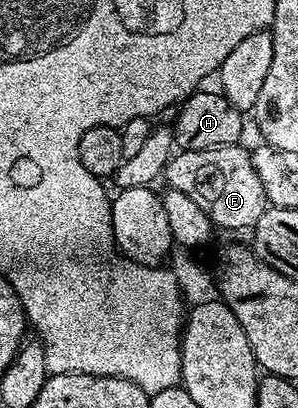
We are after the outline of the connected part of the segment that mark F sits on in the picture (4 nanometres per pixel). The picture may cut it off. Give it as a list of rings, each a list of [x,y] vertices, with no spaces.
[[[239,143],[225,145],[224,147],[212,147],[204,151],[184,149],[175,152],[166,165],[164,181],[167,182],[165,184],[169,188],[182,191],[184,195],[188,195],[188,199],[192,199],[192,203],[196,203],[196,207],[200,207],[200,211],[204,211],[204,215],[208,215],[208,219],[217,228],[219,225],[222,229],[249,230],[260,219],[260,215],[264,215],[268,202],[264,183],[260,183],[260,175],[256,175],[256,167],[252,167],[251,150],[245,149],[244,146],[245,144]]]

